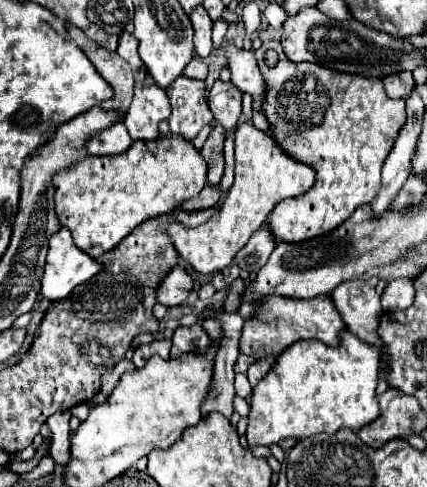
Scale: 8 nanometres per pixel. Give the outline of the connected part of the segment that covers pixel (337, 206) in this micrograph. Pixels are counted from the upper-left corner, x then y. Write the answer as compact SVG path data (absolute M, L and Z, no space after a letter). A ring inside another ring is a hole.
M280 42L262 44L259 50L255 50L255 58L267 84L265 104L261 106L261 110L269 122L269 132L273 140L281 146L281 150L287 156L311 166L317 174L313 188L305 196L287 198L273 208L267 226L275 242L291 244L323 236L339 224L343 224L355 212L355 208L359 208L361 204L369 204L377 196L381 188L381 166L385 162L385 156L393 148L393 140L397 138L401 124L405 124L405 100L391 100L385 94L381 80L341 74L311 62L289 62L281 50ZM269 49L279 54L279 62L273 70L265 66L263 58Z

